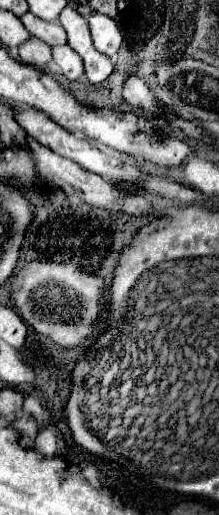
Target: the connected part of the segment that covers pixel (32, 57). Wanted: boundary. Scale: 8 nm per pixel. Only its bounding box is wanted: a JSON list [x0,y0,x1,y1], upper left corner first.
[19,37,51,69]

